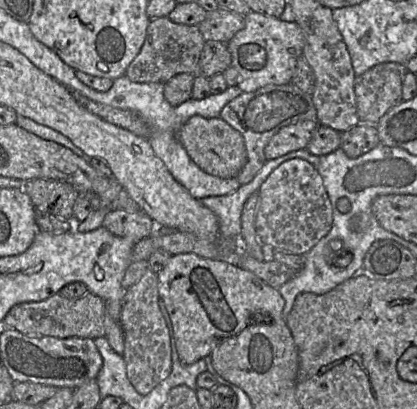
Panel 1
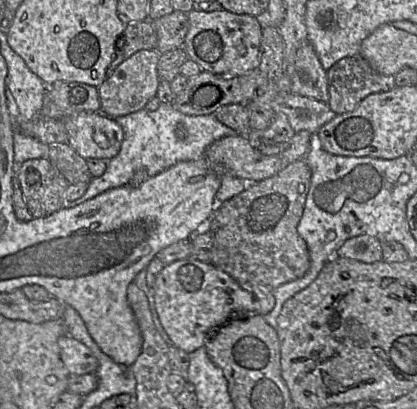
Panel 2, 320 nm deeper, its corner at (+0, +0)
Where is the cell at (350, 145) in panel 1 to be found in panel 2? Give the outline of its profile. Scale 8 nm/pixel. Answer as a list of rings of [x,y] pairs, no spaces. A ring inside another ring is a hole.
[[[301,159],[270,178],[244,180],[247,183],[244,191],[218,203],[202,229],[209,230],[213,236],[211,264],[239,284],[251,282],[272,291],[302,278],[310,267],[310,257],[297,226],[304,212],[311,175],[310,167]]]

